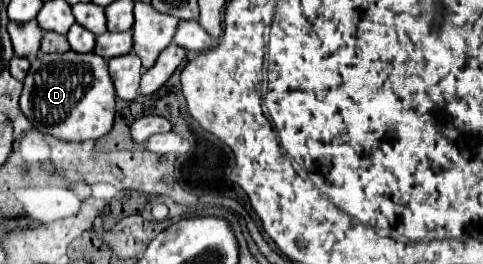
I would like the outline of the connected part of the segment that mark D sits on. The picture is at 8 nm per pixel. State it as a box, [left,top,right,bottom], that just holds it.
[20,54,114,142]

